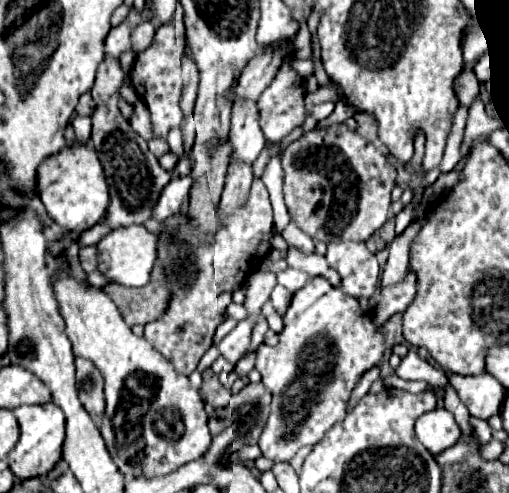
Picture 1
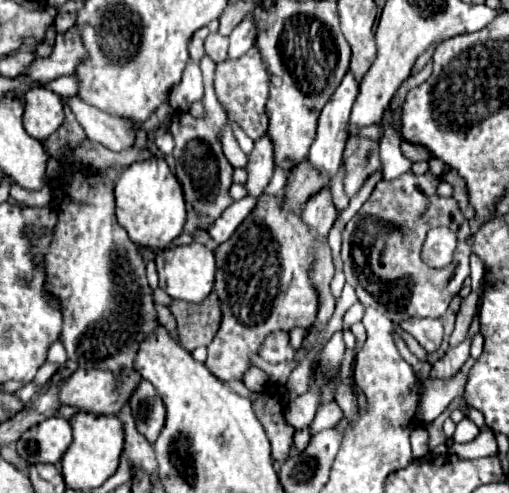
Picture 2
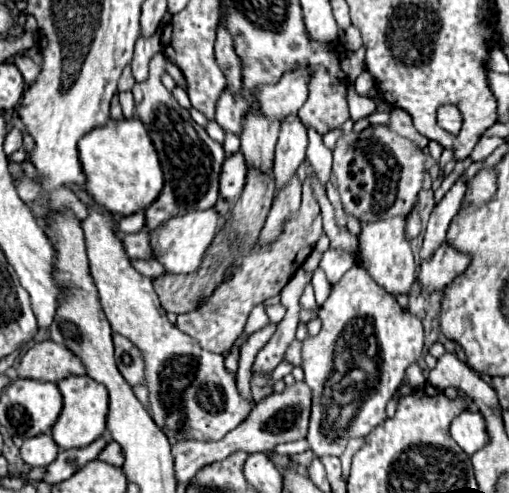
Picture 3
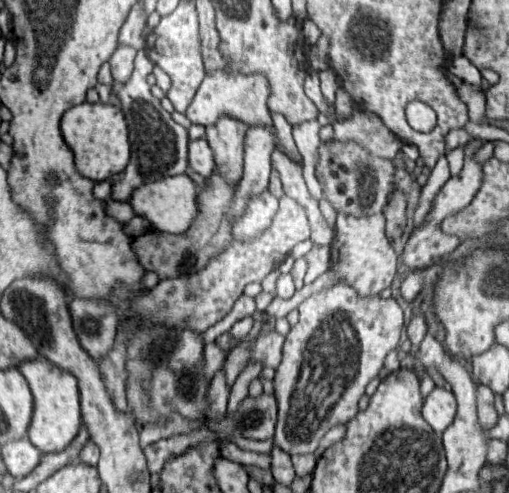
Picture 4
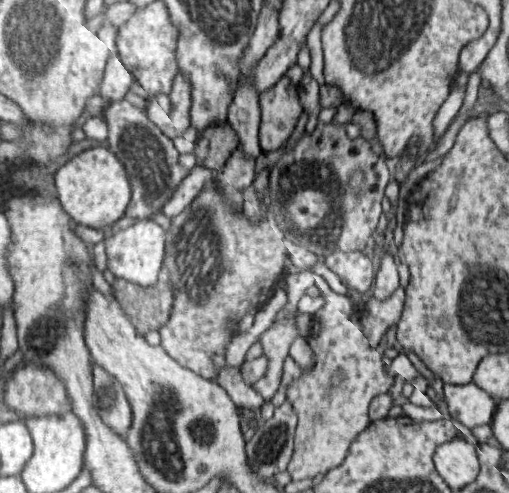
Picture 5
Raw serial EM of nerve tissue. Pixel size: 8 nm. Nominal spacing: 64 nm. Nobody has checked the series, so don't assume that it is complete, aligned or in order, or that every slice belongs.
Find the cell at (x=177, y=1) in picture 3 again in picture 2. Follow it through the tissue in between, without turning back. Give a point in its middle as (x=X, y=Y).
(x=217, y=47)

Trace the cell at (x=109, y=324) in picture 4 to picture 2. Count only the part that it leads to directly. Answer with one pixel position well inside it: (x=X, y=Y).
(x=148, y=410)

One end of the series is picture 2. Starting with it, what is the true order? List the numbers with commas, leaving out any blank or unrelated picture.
2, 5, 1, 3, 4

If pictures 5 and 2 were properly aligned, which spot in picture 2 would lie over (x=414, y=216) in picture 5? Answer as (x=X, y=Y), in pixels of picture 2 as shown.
(x=498, y=292)

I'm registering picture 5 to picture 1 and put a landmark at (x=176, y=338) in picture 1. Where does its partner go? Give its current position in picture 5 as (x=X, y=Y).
(x=196, y=345)

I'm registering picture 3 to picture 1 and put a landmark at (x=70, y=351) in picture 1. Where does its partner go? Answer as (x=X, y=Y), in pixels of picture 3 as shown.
(x=108, y=329)

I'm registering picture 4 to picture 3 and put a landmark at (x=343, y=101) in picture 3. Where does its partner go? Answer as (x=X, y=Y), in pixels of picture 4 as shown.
(x=307, y=96)

